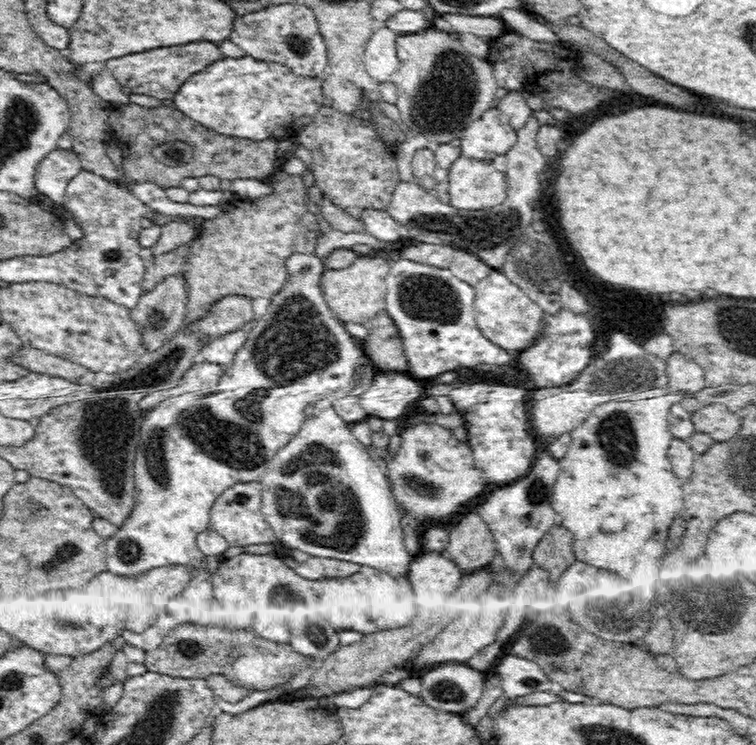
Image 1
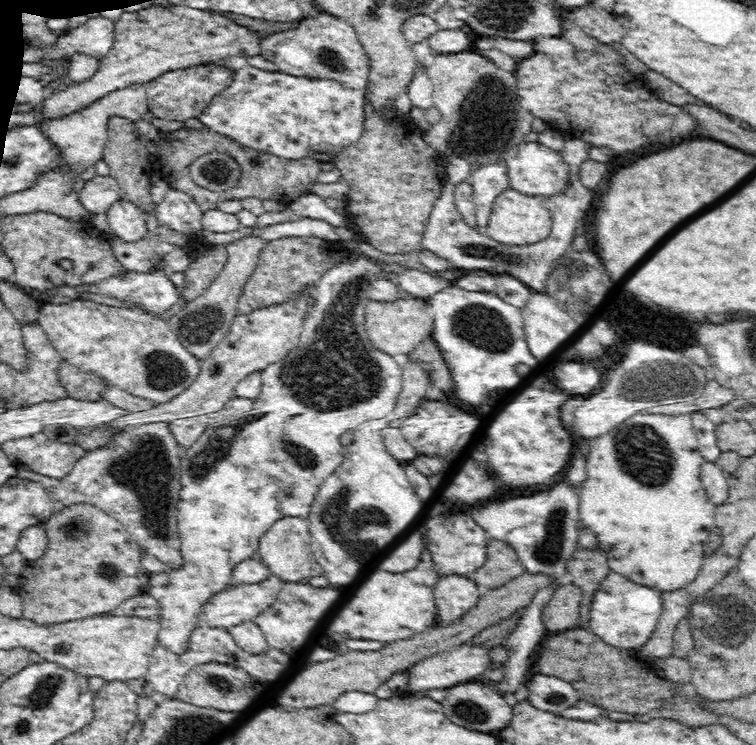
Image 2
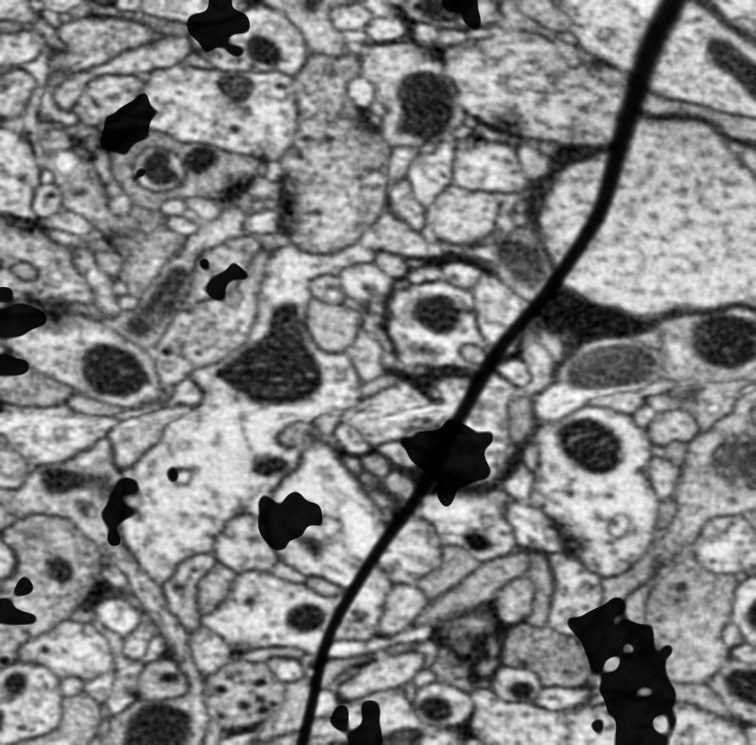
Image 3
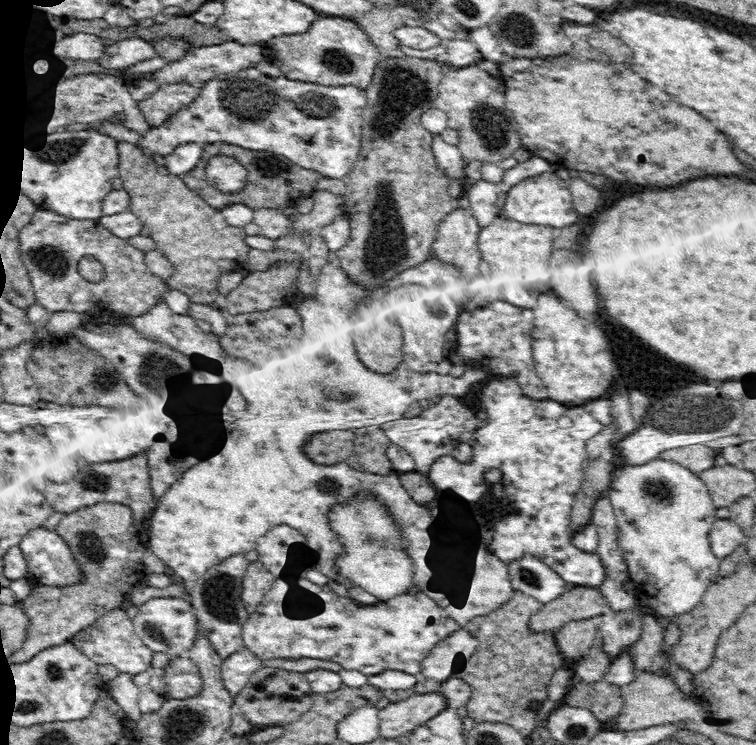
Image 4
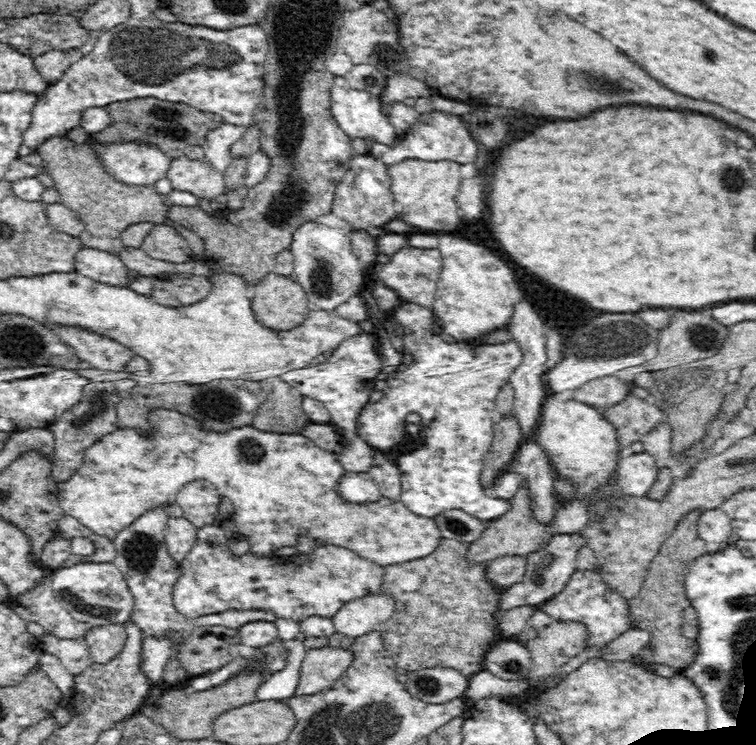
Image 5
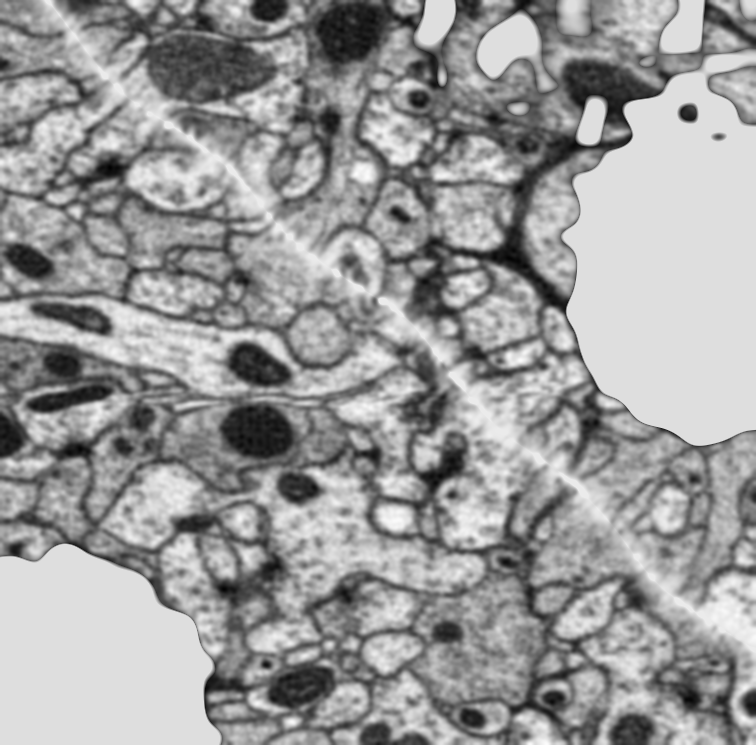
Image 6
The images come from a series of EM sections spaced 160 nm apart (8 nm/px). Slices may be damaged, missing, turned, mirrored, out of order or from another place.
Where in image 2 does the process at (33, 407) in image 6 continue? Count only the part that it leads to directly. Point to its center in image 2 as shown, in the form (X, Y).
(87, 417)

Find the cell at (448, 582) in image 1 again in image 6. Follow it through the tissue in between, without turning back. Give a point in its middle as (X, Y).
(387, 654)

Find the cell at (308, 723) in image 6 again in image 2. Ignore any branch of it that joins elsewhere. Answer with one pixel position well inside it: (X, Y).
(467, 663)

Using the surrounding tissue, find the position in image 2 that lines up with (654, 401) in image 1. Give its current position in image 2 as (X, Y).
(684, 411)

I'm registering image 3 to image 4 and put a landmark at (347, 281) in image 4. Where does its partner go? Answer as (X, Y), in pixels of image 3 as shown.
(290, 264)

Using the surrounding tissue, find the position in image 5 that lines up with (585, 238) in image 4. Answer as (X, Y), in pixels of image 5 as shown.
(496, 168)

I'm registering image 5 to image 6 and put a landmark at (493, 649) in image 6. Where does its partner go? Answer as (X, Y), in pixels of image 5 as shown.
(452, 620)

